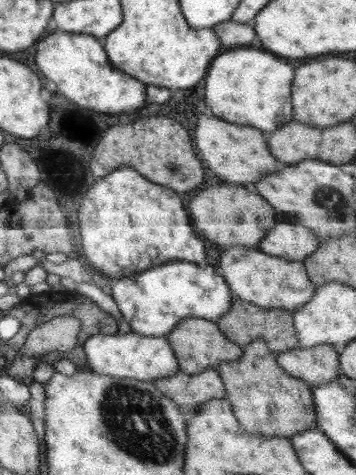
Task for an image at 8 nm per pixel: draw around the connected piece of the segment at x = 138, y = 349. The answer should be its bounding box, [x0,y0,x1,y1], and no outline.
[83,332,179,382]

